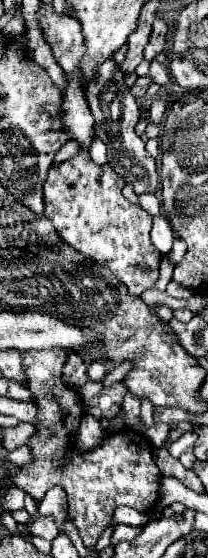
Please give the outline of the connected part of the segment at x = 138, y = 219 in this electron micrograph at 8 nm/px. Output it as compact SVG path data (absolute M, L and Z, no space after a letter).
M78 154L50 168L44 182L44 216L60 230L64 242L94 262L108 266L132 296L140 296L158 282L162 254L150 242L152 216L122 196L124 184L108 164L98 166L88 154Z

